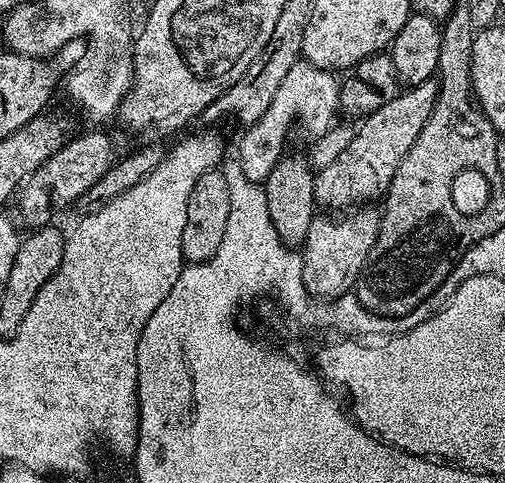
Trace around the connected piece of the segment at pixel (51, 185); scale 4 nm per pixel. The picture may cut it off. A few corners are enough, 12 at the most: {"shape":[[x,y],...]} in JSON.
{"shape":[[103,133],[70,138],[19,186],[19,213],[46,226],[116,162]]}

